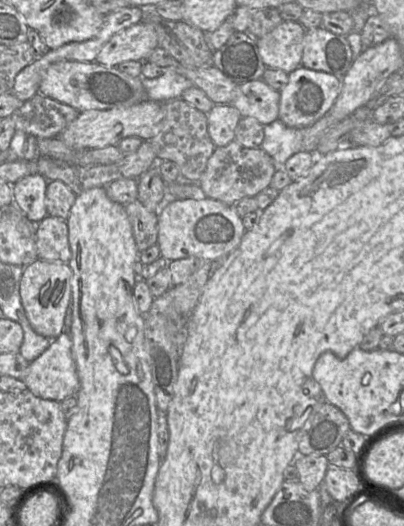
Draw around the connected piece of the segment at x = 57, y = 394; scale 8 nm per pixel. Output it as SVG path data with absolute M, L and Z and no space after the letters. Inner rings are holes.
M66 332L51 341L50 346L30 362L23 378L27 390L35 396L61 403L76 396L80 389L72 338Z

